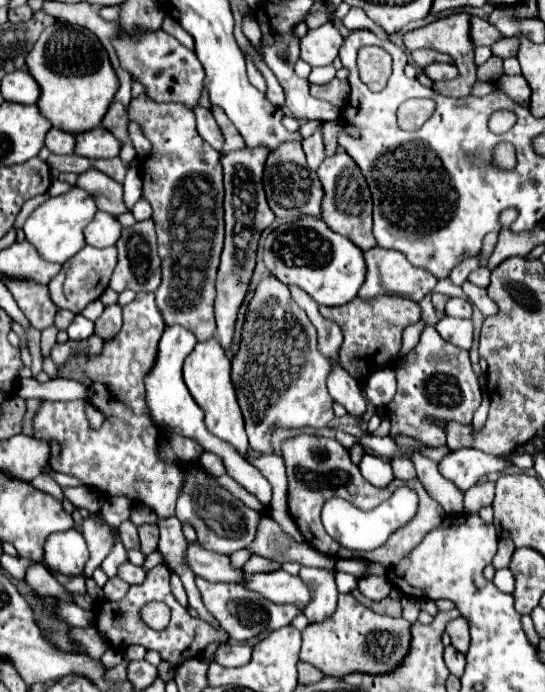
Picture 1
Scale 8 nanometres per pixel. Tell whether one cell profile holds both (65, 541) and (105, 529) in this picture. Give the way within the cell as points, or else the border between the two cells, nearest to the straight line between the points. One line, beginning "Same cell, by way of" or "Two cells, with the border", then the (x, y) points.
Two cells, with the border (81, 531), (90, 551), (90, 557), (84, 566), (82, 575)

